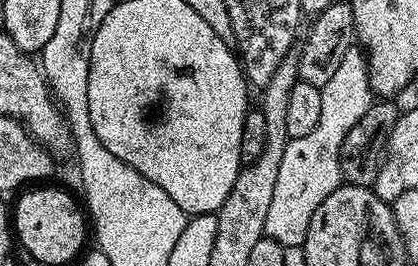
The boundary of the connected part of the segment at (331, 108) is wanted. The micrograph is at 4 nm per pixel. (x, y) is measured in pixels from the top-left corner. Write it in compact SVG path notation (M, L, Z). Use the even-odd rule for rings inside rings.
M352 46L336 69L336 75L322 88L320 94L320 122L304 138L287 139L284 158L280 158L280 175L276 177L276 191L272 194L272 206L268 206L265 235L280 242L287 250L301 249L308 234L308 222L316 214L316 206L342 187L340 170L340 146L348 138L348 130L364 118L376 97L370 91L370 69L358 46Z

